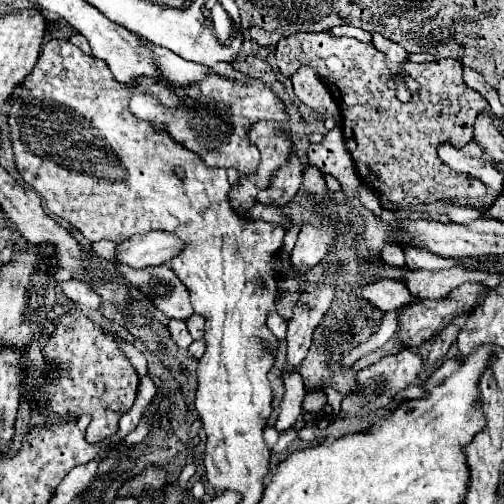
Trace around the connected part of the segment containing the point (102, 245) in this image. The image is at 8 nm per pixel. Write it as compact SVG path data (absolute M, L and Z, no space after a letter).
M102 240L98 244L92 244L94 252L100 256L100 258L106 258L106 260L114 260L114 244L110 244L108 240Z

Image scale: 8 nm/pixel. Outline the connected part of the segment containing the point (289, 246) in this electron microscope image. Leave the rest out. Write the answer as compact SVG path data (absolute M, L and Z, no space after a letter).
M299 224L294 225L289 229L289 231L286 232L285 237L284 237L284 244L282 247L282 250L287 253L288 255L291 254L295 242L297 240L298 234L300 232L301 226Z

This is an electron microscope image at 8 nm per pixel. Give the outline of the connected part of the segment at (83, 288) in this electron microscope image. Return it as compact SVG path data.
M66 280L64 282L64 294L68 298L72 298L76 304L80 306L86 306L90 310L96 310L100 306L100 296L90 288L86 286L84 282L76 282L76 280Z

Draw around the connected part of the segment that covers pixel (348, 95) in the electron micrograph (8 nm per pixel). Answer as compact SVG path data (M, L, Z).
M296 32L278 42L274 54L276 64L284 76L290 78L300 66L310 66L328 86L340 108L344 144L352 154L360 180L368 188L376 190L380 196L390 200L396 208L404 208L410 204L432 204L432 202L456 202L456 204L464 202L476 206L486 202L488 188L480 180L468 174L454 172L450 166L440 162L436 154L436 148L446 140L462 148L472 138L472 124L478 112L490 110L486 98L476 90L468 88L466 82L462 80L462 74L454 72L456 60L446 58L426 64L414 64L414 62L404 64L402 68L420 84L420 92L414 94L408 104L402 104L396 98L396 84L386 68L386 56L382 56L382 52L378 52L374 46L362 44L356 38L336 38L330 32Z

